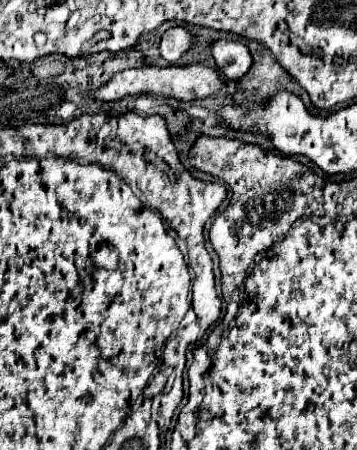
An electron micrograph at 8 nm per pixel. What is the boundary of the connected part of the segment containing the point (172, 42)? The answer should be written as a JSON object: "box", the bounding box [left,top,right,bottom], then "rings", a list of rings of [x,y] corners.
{"box":[161,28,191,60],"rings":[[[171,28],[161,38],[161,56],[165,60],[179,60],[191,46],[191,34],[187,28]]]}

